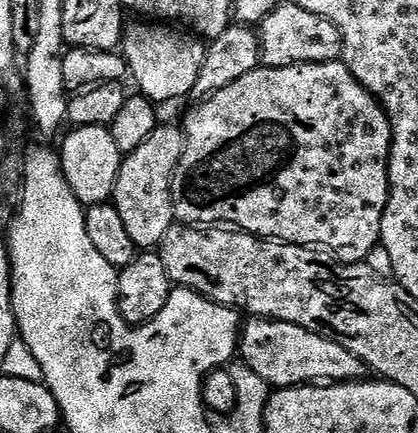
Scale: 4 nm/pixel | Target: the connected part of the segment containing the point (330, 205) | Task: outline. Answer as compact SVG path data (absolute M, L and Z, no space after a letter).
M344 60L314 65L292 65L278 69L258 67L204 100L198 100L193 106L194 109L186 115L185 121L183 120L185 154L173 180L173 215L180 224L236 227L240 232L287 245L320 247L339 255L346 265L360 265L372 258L374 249L381 243L383 215L389 198L389 156L393 132L385 108L358 83L355 75L351 75Z

